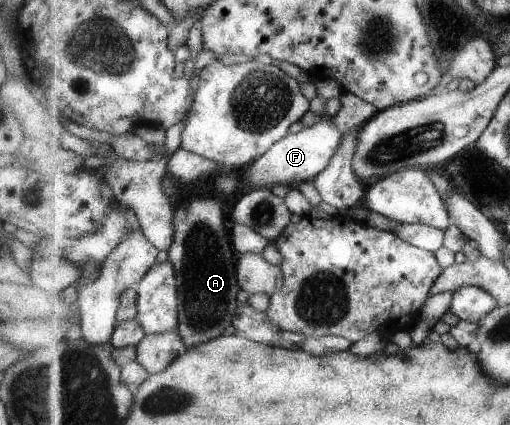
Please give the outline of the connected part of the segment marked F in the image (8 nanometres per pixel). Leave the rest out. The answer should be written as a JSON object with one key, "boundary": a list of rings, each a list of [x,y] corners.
{"boundary":[[[326,115],[321,122],[313,126],[305,126],[300,133],[287,135],[267,154],[242,171],[239,170],[239,174],[243,173],[243,182],[255,184],[257,188],[263,188],[263,186],[273,188],[275,184],[293,186],[314,180],[330,165],[331,159],[342,145],[343,137],[344,134],[334,123],[334,118]]]}

